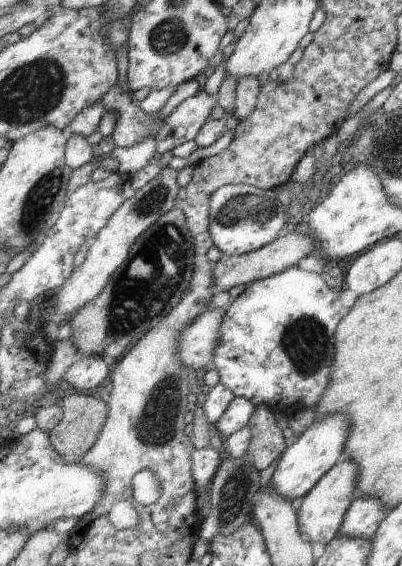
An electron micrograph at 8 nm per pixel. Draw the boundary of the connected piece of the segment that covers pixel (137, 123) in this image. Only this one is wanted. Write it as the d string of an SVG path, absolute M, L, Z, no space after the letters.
M116 85L103 96L101 103L105 105L107 110L115 110L120 115L118 125L112 134L118 147L131 148L150 135L155 137L160 131L160 128L163 128L165 124L165 120L155 119L160 116L159 113L150 115L148 112L145 112L140 105L137 106L137 104L133 102L133 99L129 96L129 92L121 91L121 88Z

